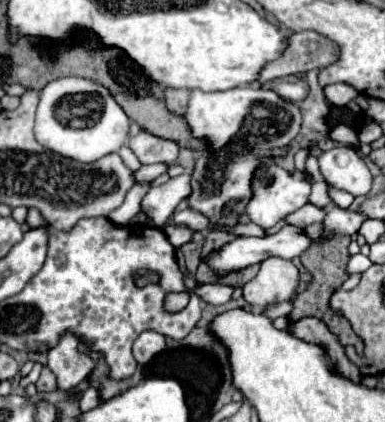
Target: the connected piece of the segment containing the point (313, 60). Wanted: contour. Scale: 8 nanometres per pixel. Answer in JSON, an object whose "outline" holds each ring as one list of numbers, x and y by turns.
{"outline":[[316,31,292,33,286,51,278,59,274,59,274,63,266,63,266,67,262,67,256,83,262,85,276,77,300,75,310,69,322,69,334,63,338,55,340,55,338,45,318,35]]}

